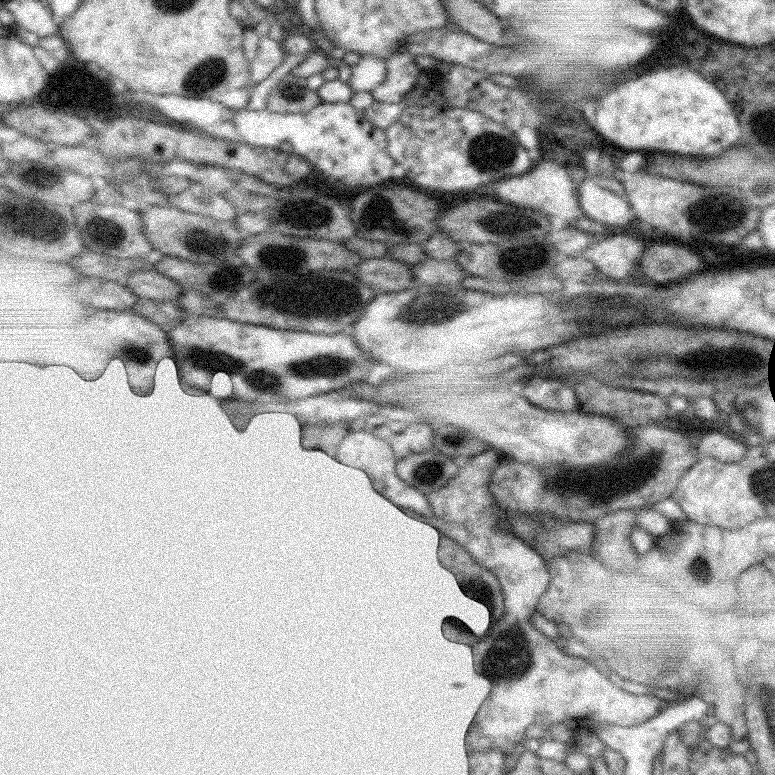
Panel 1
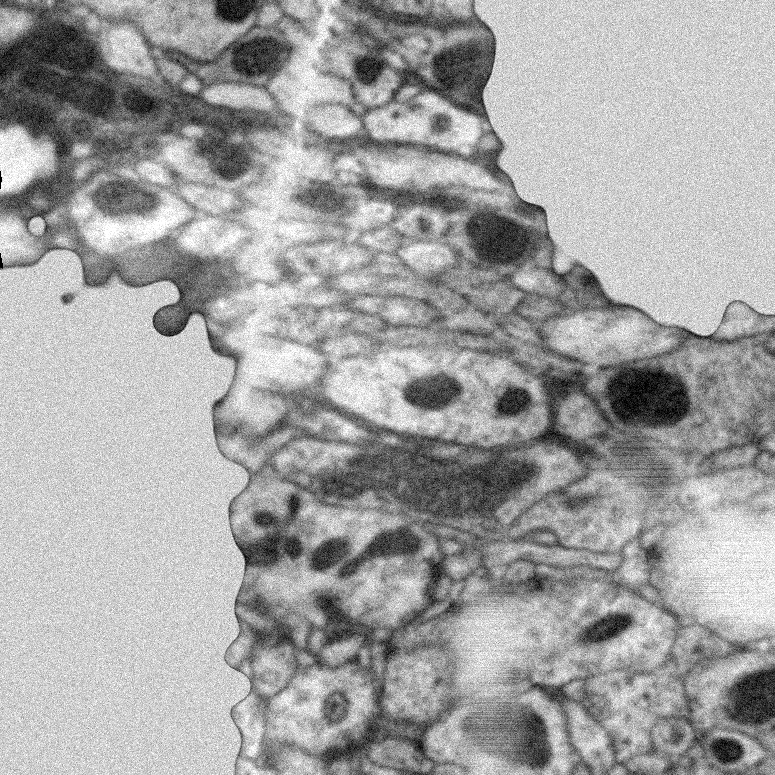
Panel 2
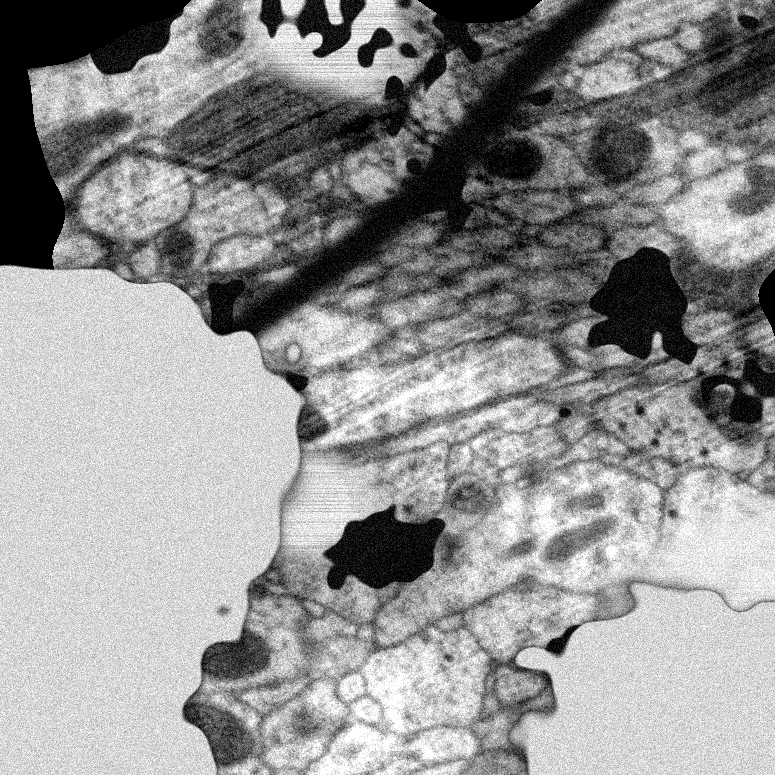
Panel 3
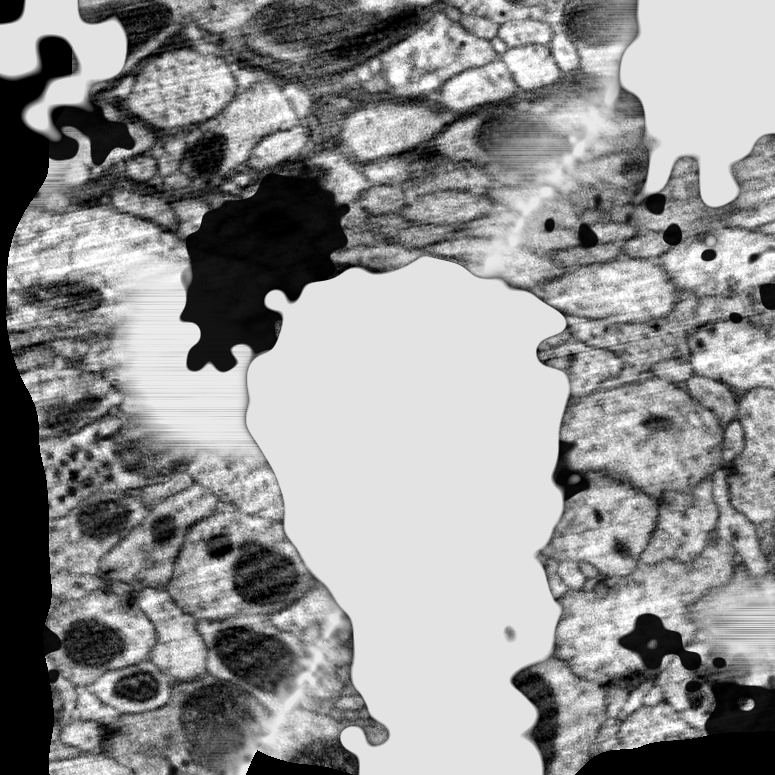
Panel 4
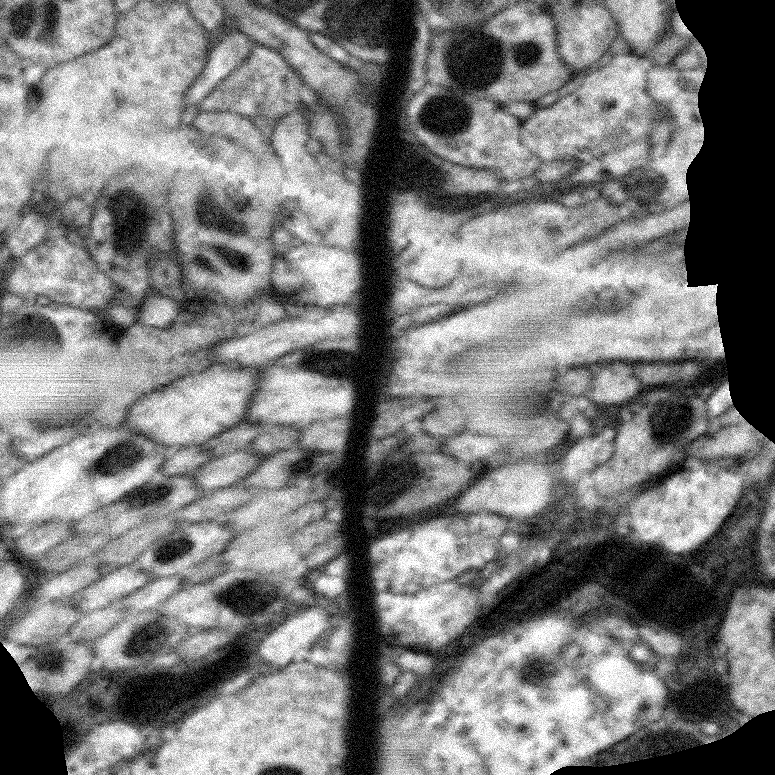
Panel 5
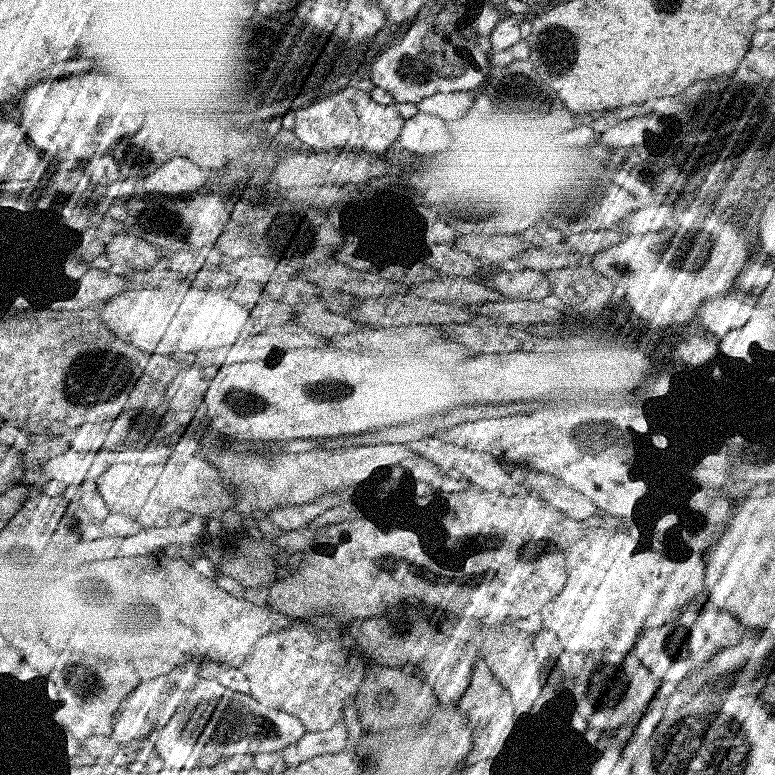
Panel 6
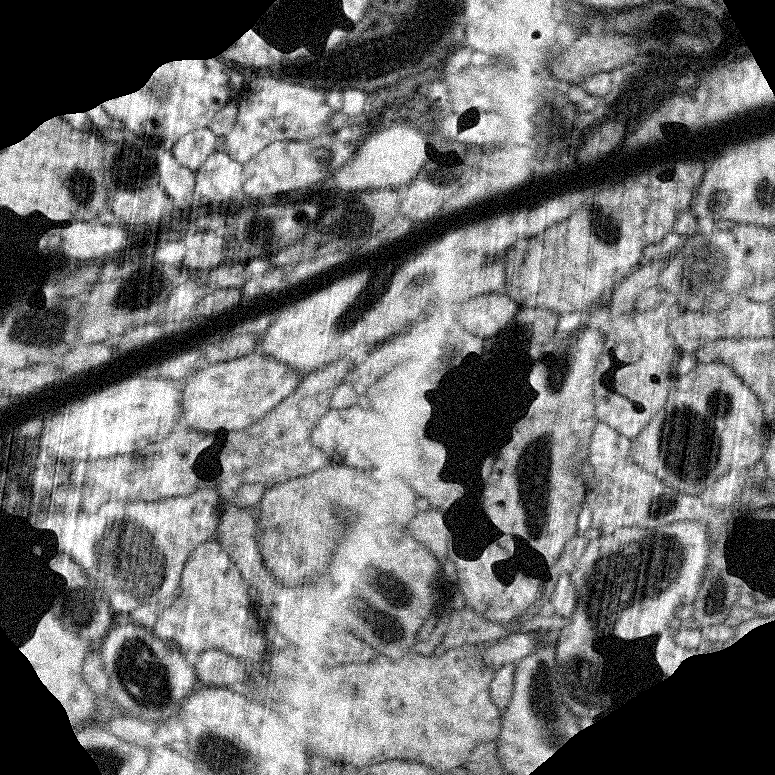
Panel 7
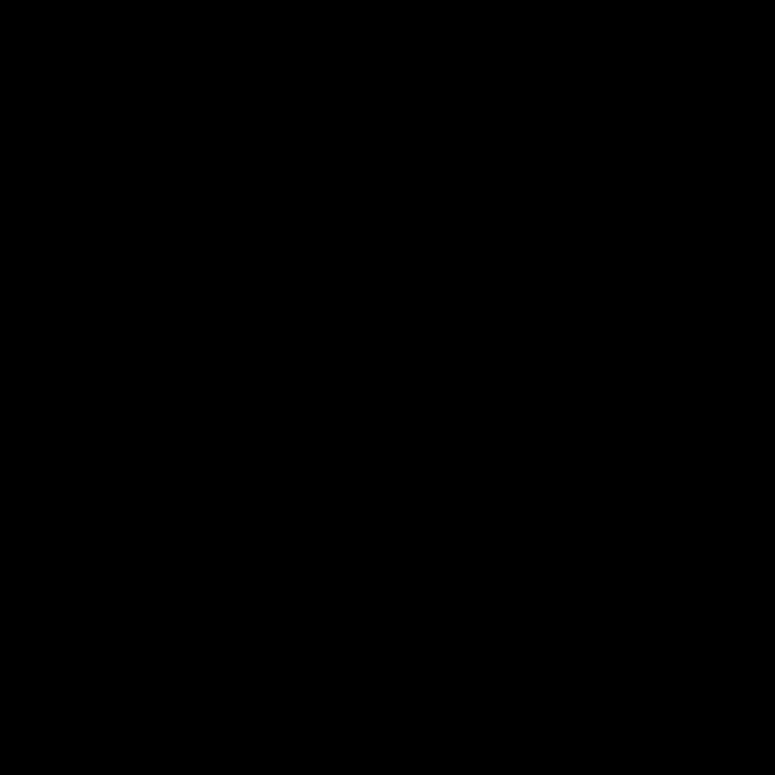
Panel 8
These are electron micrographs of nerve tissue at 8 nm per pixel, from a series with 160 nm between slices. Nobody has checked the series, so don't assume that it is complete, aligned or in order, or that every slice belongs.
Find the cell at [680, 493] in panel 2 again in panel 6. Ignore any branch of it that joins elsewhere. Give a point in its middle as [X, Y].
[39, 450]

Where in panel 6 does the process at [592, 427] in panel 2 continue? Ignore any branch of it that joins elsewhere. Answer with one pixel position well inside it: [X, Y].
[181, 395]

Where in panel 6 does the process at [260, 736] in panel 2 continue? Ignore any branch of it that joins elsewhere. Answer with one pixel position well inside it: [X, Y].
[489, 705]

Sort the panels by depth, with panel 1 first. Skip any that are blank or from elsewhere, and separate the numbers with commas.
1, 5, 7, 4, 3, 6, 2

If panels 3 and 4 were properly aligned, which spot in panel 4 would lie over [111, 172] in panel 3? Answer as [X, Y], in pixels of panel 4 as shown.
[156, 65]

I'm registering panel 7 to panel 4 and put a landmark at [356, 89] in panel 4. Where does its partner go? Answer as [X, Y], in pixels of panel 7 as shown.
[370, 113]

